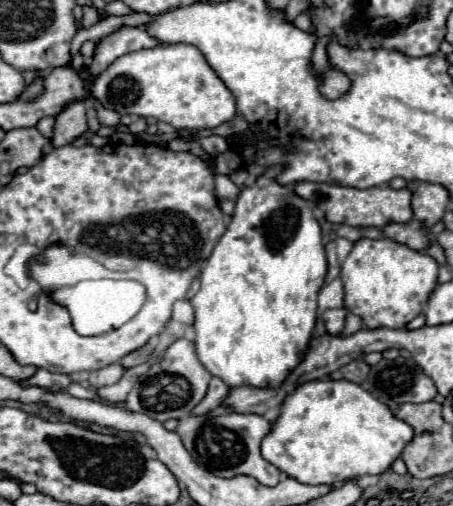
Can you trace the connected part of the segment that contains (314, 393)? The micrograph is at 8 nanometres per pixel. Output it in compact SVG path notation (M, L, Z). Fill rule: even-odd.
M309 381L299 385L293 395L283 403L279 419L273 423L271 433L261 443L263 457L289 477L309 485L337 485L361 475L379 475L391 467L401 455L403 447L413 439L413 429L405 421L397 419L391 409L377 401L369 391L351 381Z

